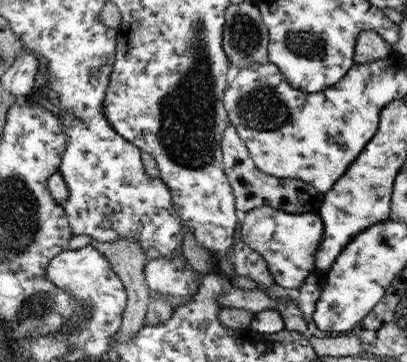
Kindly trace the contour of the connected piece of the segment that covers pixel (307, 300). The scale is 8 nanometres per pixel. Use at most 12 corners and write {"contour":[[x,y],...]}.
{"contour":[[315,268],[295,292],[309,336],[342,334],[320,331],[313,321],[316,302],[326,286],[326,272]]}

